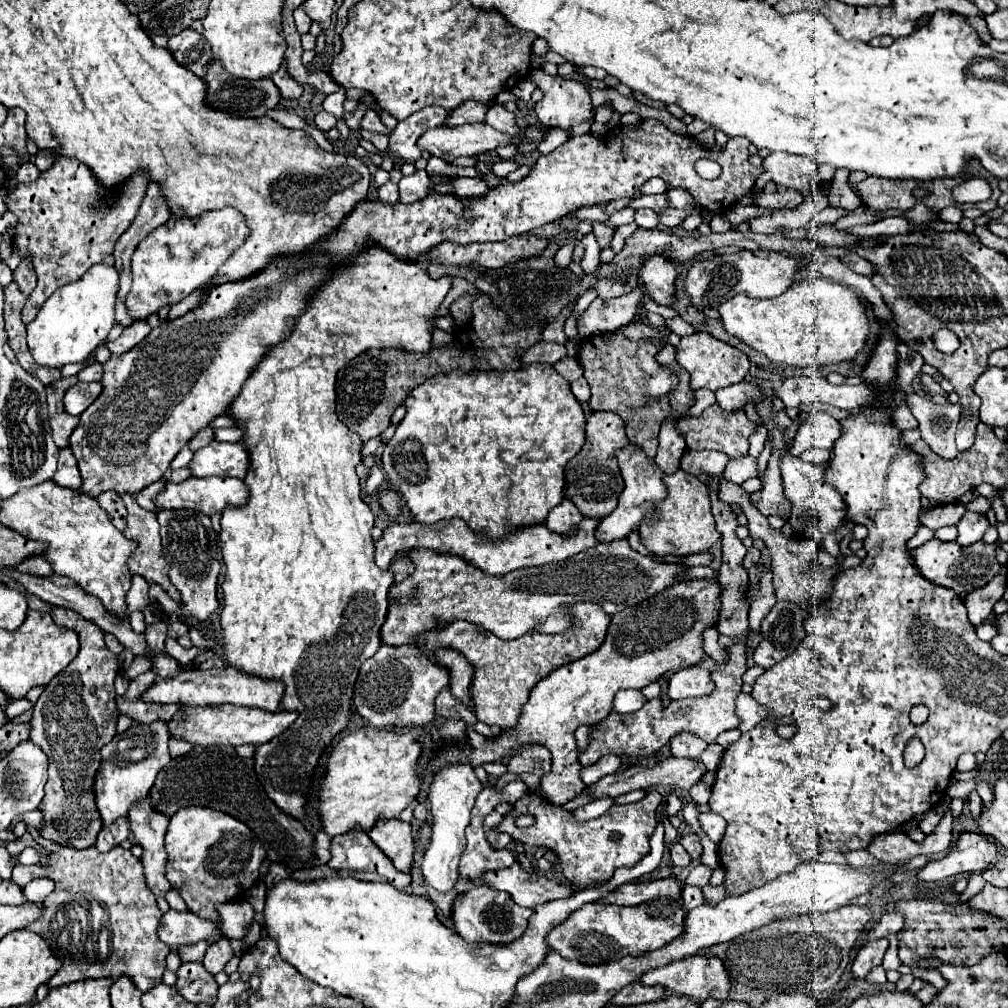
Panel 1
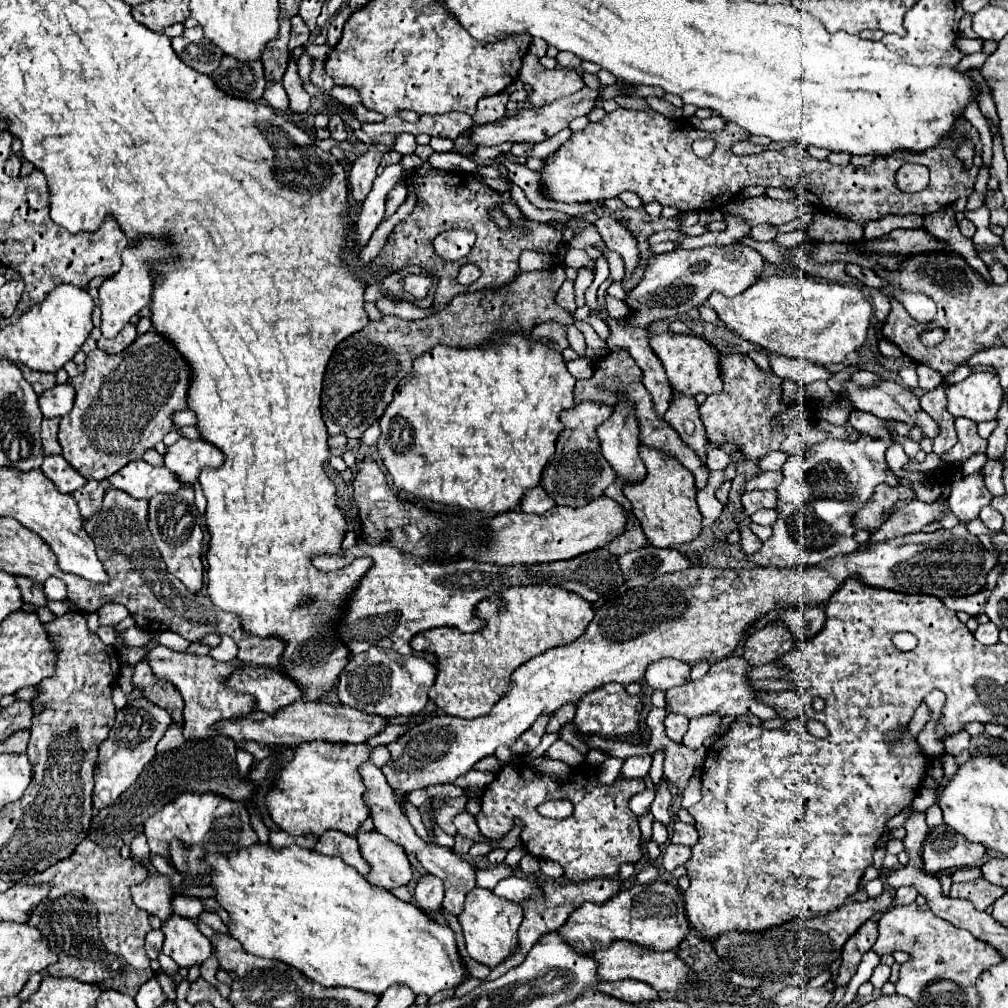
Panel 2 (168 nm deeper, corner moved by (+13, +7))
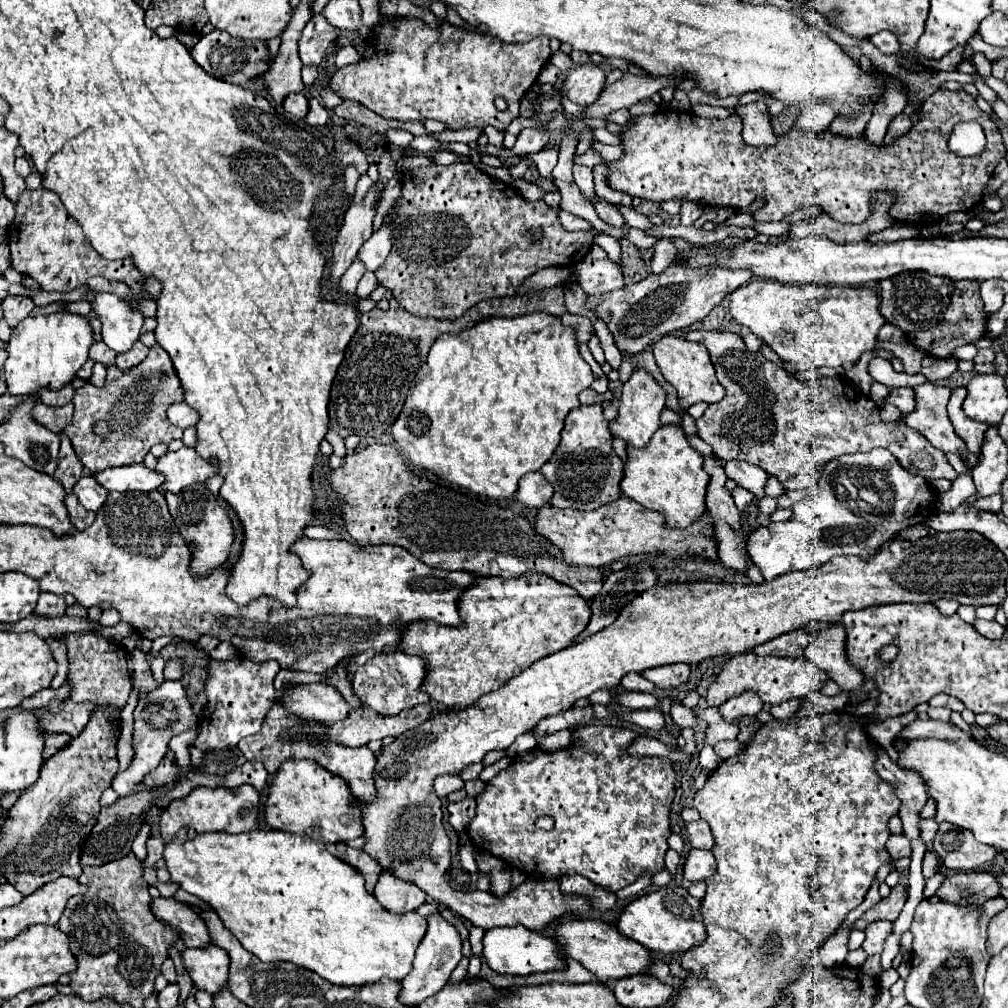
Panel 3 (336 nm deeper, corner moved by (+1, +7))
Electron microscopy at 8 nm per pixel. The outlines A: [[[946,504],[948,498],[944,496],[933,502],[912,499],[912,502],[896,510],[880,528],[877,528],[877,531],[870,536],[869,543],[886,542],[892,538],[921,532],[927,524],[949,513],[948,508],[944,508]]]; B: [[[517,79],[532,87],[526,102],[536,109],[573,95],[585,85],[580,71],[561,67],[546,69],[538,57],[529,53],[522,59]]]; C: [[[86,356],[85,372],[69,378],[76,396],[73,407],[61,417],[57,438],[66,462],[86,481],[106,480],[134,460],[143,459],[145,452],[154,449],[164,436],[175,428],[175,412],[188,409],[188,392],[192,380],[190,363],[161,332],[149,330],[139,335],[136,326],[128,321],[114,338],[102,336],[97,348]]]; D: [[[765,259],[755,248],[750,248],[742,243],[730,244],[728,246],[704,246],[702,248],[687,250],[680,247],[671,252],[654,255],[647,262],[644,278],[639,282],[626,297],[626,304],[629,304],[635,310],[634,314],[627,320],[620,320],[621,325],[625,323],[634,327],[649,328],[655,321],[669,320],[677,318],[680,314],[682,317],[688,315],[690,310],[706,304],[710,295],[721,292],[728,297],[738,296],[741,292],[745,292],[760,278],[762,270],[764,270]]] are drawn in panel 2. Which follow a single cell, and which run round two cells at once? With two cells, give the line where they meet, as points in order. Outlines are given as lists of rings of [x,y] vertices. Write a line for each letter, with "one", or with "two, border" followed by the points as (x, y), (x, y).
A: one
B: one
C: two, border (138, 334), (118, 353), (108, 353), (97, 346)
D: one

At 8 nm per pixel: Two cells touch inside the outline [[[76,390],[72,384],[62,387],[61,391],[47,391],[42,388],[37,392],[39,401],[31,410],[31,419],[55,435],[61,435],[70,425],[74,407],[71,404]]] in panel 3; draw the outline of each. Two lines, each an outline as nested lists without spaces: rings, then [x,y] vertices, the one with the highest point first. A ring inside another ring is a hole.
[[[70,383],[66,387],[62,387],[61,391],[47,391],[46,388],[42,388],[41,391],[37,392],[37,395],[39,401],[42,401],[46,406],[62,407],[72,403],[74,393],[76,390]]]
[[[37,401],[31,410],[31,419],[46,428],[47,431],[61,435],[66,426],[70,425],[73,413],[74,407],[71,403],[62,407],[52,407],[46,406],[42,401]]]

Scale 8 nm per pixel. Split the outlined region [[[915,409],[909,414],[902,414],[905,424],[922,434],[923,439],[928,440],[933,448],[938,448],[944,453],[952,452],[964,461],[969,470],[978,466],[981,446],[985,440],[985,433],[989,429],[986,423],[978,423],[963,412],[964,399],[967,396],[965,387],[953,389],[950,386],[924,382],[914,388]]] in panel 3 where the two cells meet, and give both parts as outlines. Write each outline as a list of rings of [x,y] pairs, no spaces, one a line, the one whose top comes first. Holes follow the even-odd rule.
[[[927,381],[915,386],[913,389],[915,393],[915,409],[909,412],[909,414],[902,414],[900,419],[902,419],[905,424],[909,425],[910,428],[914,428],[915,431],[920,432],[923,439],[928,440],[933,448],[938,448],[939,451],[944,453],[952,452],[952,454],[959,456],[969,470],[978,466],[979,455],[970,452],[965,441],[956,435],[956,431],[954,431],[950,423],[949,415],[947,415],[947,407],[953,388]]]
[[[965,387],[953,389],[950,395],[950,401],[947,407],[950,423],[956,431],[956,435],[965,441],[967,448],[973,454],[981,454],[981,446],[985,440],[985,433],[989,429],[986,423],[978,423],[968,417],[963,412],[964,399],[967,396]]]

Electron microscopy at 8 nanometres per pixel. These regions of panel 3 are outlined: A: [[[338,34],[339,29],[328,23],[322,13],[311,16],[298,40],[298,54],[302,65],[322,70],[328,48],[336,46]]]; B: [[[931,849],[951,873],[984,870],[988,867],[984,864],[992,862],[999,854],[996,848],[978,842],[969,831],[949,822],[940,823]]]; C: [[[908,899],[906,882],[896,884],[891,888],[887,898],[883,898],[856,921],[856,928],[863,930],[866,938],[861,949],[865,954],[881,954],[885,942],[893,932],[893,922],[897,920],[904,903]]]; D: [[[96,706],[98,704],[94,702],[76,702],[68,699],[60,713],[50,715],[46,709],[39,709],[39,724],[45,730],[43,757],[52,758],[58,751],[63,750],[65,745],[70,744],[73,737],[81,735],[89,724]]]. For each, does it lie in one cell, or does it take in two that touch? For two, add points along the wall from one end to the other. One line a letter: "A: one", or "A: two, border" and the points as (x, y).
A: one
B: one
C: two, border (892, 923), (889, 920), (874, 920), (864, 930)
D: two, border (45, 733), (66, 732), (72, 737)

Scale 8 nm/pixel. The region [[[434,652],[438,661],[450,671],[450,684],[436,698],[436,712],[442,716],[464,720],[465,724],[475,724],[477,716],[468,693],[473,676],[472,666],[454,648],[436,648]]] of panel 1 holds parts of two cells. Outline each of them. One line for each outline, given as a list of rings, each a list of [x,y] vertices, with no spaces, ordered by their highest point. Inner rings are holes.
[[[436,648],[434,650],[438,661],[446,665],[450,671],[450,686],[455,698],[460,699],[474,710],[469,696],[469,686],[473,676],[472,666],[467,662],[463,654],[454,651],[454,648]]]
[[[450,684],[441,690],[441,694],[436,698],[436,712],[442,716],[453,717],[457,720],[464,720],[465,724],[475,724],[477,716],[470,707],[466,707],[464,702],[455,698]]]

